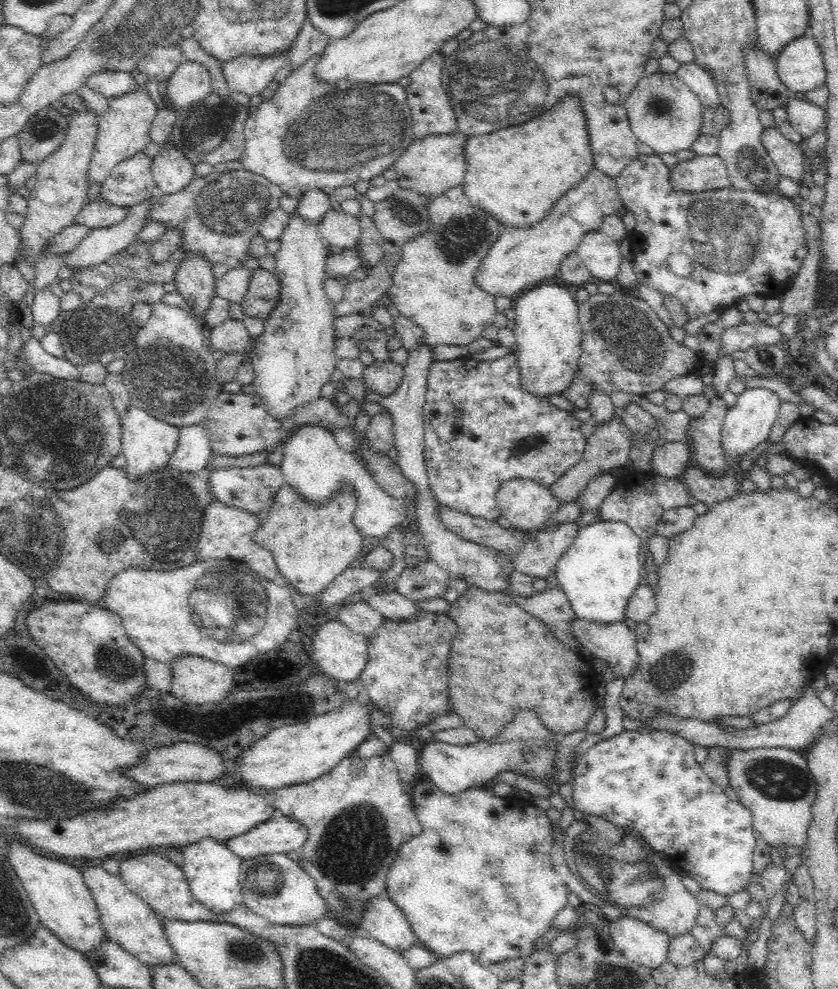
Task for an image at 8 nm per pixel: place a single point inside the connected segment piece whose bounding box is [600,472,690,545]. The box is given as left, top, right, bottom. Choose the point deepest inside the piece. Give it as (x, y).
(639, 499)

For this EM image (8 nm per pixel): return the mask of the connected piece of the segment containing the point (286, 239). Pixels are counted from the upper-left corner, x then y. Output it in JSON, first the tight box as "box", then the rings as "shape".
{"box":[246,212,337,420],"shape":[[[296,212],[289,214],[287,225],[283,235],[279,238],[280,247],[273,254],[275,256],[276,275],[280,283],[279,301],[263,320],[264,332],[252,342],[252,346],[246,356],[254,369],[252,386],[256,389],[255,395],[264,400],[268,413],[277,420],[284,420],[288,416],[294,416],[296,408],[302,404],[310,404],[319,400],[321,388],[331,381],[330,376],[337,365],[337,356],[334,350],[334,318],[333,304],[324,291],[326,274],[326,258],[329,251],[327,244],[320,238],[316,223],[304,219]]]}

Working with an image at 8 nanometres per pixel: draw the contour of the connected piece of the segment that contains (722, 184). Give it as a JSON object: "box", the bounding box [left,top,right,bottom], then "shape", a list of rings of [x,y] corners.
{"box":[669,155,731,193],"shape":[[[695,155],[669,168],[672,189],[678,192],[698,193],[720,190],[731,186],[730,175],[722,157]]]}

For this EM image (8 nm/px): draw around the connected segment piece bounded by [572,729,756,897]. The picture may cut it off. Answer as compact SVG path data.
M623 730L620 734L602 740L588 748L580 758L577 759L573 770L573 806L575 809L582 811L584 815L600 816L615 824L618 827L632 827L641 838L644 839L650 847L656 852L664 852L666 856L675 856L676 860L686 858L687 865L683 873L696 880L701 889L710 890L718 895L730 896L751 882L754 875L754 862L752 860L753 850L755 847L755 832L753 828L753 816L751 812L740 801L732 801L724 795L724 789L716 786L711 778L705 775L701 769L701 764L695 759L695 745L683 736L662 730L645 730L644 732Z

